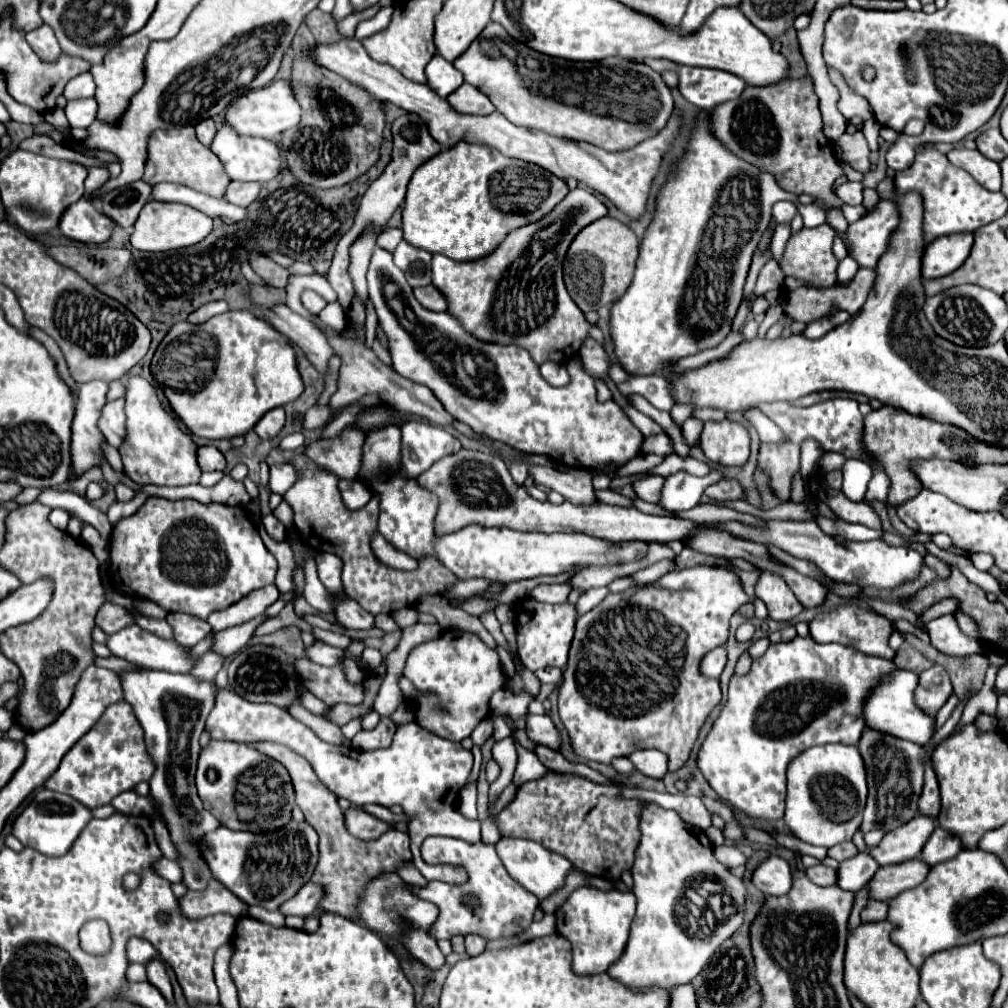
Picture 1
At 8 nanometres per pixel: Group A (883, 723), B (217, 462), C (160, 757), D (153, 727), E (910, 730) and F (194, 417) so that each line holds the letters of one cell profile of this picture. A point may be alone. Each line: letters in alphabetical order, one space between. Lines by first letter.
A E
B
C D
F

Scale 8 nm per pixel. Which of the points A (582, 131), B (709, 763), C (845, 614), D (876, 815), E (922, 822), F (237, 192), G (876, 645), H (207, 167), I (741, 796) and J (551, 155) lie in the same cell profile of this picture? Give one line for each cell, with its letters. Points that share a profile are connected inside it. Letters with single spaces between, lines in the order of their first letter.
A
B I
C G
D
E
F
H
J

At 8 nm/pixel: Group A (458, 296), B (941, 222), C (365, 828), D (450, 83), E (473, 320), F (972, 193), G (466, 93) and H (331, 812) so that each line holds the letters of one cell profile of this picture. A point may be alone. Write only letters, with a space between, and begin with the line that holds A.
A E
B F
C
D
G
H

